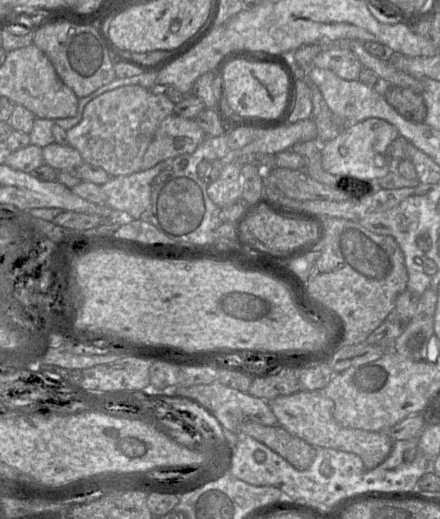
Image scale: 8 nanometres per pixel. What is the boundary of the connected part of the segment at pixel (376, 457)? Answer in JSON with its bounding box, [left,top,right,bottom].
[267,389,393,469]

